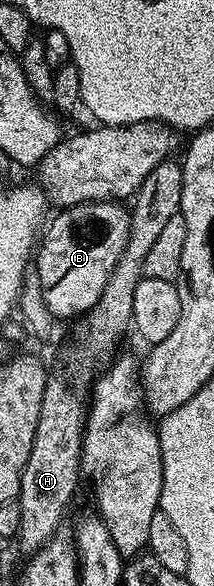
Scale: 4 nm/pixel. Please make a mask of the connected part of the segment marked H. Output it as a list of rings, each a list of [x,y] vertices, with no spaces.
[[[170,160],[151,168],[151,176],[147,176],[143,180],[143,184],[131,199],[129,239],[123,248],[123,256],[119,256],[119,264],[115,264],[99,300],[76,323],[76,325],[78,324],[77,339],[74,340],[73,346],[67,347],[65,355],[61,358],[61,363],[54,370],[52,367],[48,371],[45,379],[45,391],[43,392],[43,404],[39,408],[39,424],[35,428],[35,440],[31,444],[31,456],[27,456],[27,464],[23,468],[21,492],[16,499],[21,509],[21,523],[16,541],[21,542],[25,552],[32,552],[44,546],[50,538],[60,531],[57,529],[61,526],[61,517],[64,516],[65,509],[68,508],[69,501],[72,500],[73,493],[77,490],[77,481],[83,478],[81,438],[85,434],[85,416],[89,412],[93,384],[118,353],[117,345],[120,344],[121,337],[127,332],[130,333],[133,321],[133,293],[135,292],[135,284],[143,274],[141,262],[147,260],[147,252],[155,245],[155,240],[161,235],[162,229],[167,225],[167,220],[171,220],[171,216],[179,213],[182,196],[183,172],[181,171],[180,161]]]

